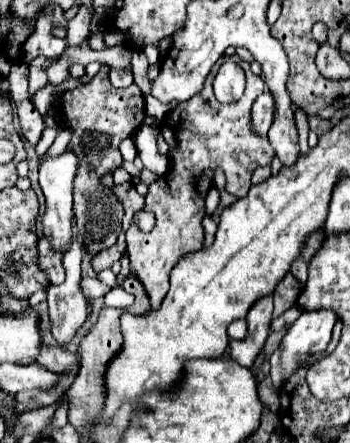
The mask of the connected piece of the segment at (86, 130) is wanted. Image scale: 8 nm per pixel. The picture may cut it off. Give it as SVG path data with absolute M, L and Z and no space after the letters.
M101 65L99 73L85 85L79 85L77 89L69 91L61 99L61 121L69 125L75 133L69 143L69 149L73 149L79 157L79 169L75 177L75 189L73 189L73 201L75 201L75 219L79 225L79 235L83 237L89 253L97 253L101 249L111 247L117 241L117 235L121 231L121 219L123 219L123 207L119 201L111 195L111 189L105 189L99 185L99 179L105 173L113 173L121 165L121 153L119 143L125 137L131 137L141 125L145 101L141 89L133 83L127 89L115 89L109 81L109 65Z

